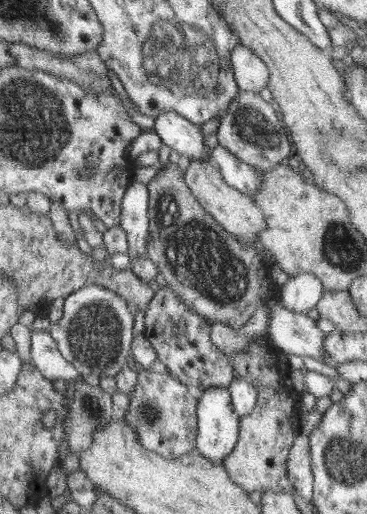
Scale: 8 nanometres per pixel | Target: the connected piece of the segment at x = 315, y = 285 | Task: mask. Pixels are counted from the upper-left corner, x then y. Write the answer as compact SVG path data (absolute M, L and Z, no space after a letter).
M307 272L290 277L280 288L283 306L296 313L317 309L325 292L321 280Z

